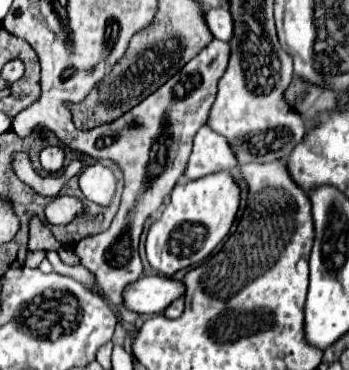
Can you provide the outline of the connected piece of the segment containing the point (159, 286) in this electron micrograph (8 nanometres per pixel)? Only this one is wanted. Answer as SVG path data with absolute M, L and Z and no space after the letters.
M142 276L124 288L122 304L126 310L136 314L160 314L170 300L176 300L178 296L182 296L180 280L166 276Z

